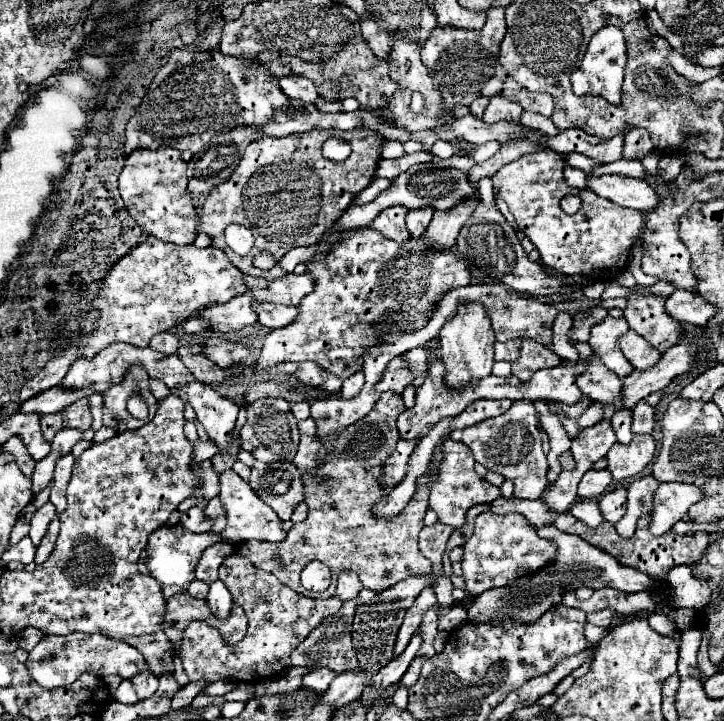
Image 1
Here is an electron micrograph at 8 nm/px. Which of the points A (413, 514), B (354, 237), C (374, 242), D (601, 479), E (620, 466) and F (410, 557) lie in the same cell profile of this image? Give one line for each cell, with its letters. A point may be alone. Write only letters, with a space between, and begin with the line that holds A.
A F
B C
D
E

